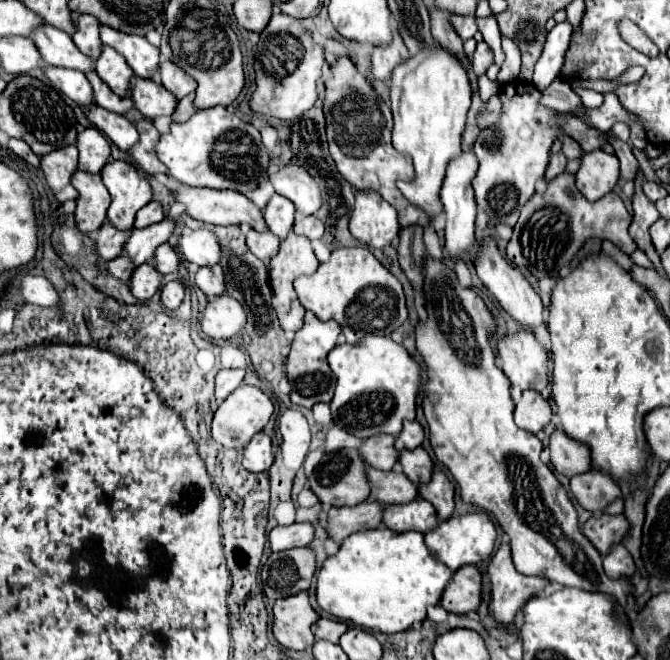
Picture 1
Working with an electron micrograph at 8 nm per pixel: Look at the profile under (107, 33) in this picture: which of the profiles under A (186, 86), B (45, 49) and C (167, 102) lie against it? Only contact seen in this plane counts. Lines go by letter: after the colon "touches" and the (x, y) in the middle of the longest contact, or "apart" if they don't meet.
A: touches (158, 70)
B: apart
C: touches (144, 77)

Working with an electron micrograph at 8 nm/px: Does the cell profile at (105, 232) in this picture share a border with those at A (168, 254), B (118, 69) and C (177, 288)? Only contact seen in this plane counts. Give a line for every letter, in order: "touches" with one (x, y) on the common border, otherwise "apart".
A: apart
B: apart
C: apart

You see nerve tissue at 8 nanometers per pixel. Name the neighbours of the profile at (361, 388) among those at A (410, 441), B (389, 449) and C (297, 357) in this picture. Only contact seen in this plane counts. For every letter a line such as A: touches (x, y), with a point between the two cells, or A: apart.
A: touches (401, 425)
B: touches (379, 434)
C: touches (332, 371)

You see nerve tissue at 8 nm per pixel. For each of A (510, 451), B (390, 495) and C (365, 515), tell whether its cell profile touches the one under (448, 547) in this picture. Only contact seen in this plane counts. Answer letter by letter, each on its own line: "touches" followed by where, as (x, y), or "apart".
A: touches (491, 517)
B: apart
C: apart

